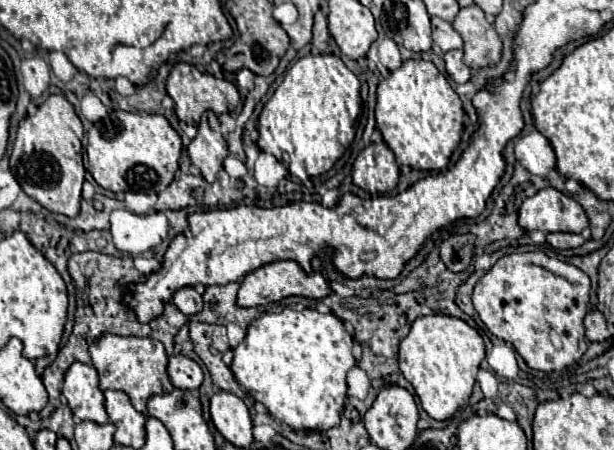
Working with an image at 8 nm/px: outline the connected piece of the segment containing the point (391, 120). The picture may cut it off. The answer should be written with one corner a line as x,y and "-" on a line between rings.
408,60
388,78
378,84
378,104
376,104
376,128
382,132
384,142
394,152
396,162
410,166
414,170
442,170
448,166
452,152
460,144
464,128
464,110
462,100
452,90
444,74
430,60

